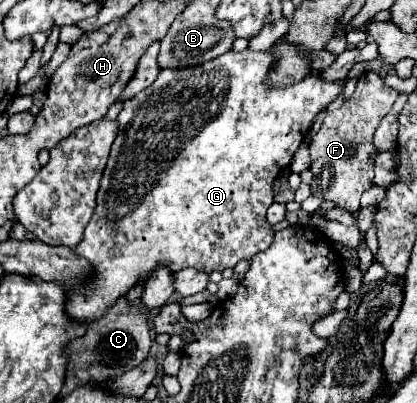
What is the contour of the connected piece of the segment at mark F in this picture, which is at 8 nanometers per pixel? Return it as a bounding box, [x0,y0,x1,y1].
[310,73,398,211]

